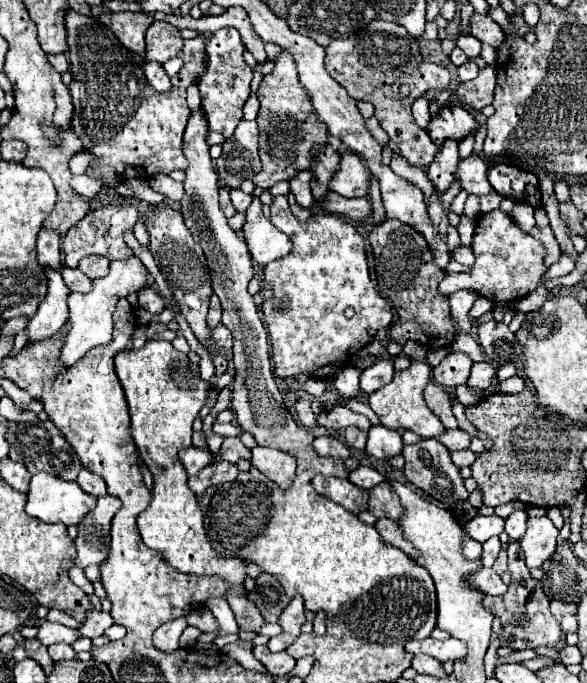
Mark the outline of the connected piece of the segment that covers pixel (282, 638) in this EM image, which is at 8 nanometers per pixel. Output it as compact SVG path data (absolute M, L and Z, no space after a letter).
M294 596L290 600L290 604L282 610L280 614L280 620L278 624L282 626L282 632L274 638L270 638L268 642L268 648L272 652L280 652L280 650L286 650L294 640L296 640L296 634L300 634L300 626L306 622L304 618L304 600L302 596Z

